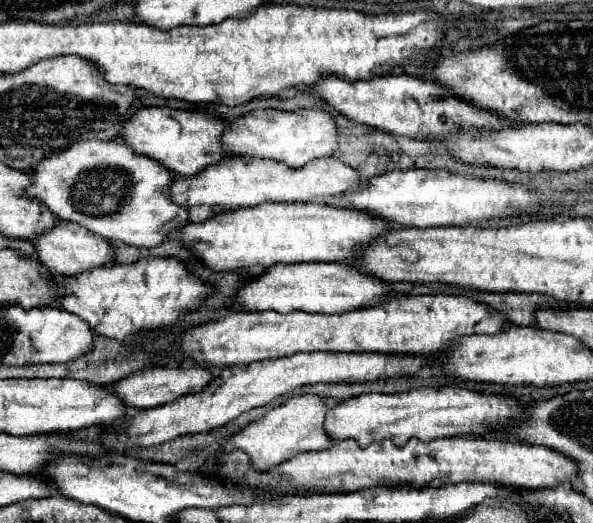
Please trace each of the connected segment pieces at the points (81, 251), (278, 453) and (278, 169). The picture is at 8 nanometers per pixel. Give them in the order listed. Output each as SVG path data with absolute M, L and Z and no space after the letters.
M57 222L51 230L39 234L33 240L37 260L51 272L51 274L77 274L81 270L105 266L113 262L111 246L105 238L97 238L97 234L85 230L83 226L77 226L75 222Z
M293 396L279 408L269 410L263 418L251 422L247 428L233 434L221 452L241 448L251 456L253 466L267 470L269 466L277 466L297 452L325 450L333 444L333 440L327 438L327 434L323 430L323 420L325 420L327 410L329 410L327 402L319 396Z
M229 158L207 166L195 176L175 176L169 188L169 198L179 206L257 206L261 202L311 202L311 198L337 196L347 190L355 190L361 178L351 166L345 166L337 158L317 158L301 168L285 166L277 160L247 160Z

